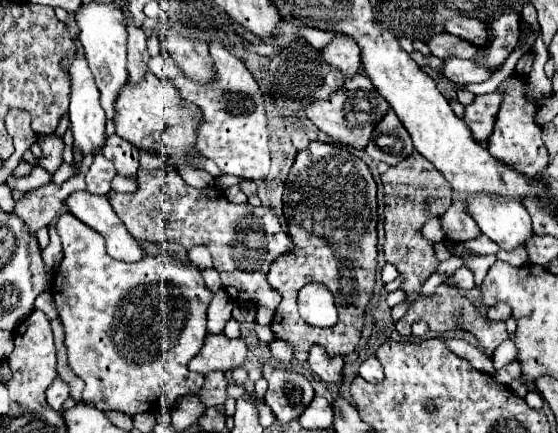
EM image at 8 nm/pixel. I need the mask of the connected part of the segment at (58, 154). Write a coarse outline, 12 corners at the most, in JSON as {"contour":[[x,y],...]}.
{"contour":[[40,139],[42,159],[36,163],[50,173],[62,165],[62,139]]}

